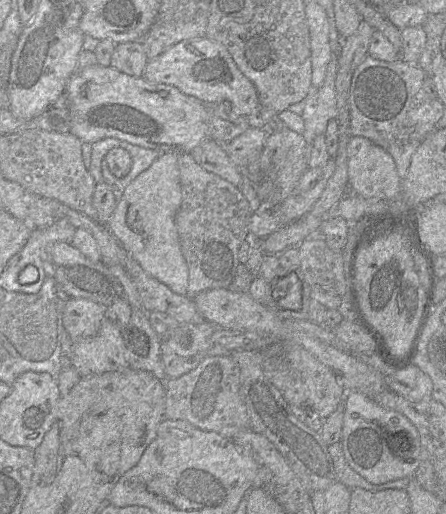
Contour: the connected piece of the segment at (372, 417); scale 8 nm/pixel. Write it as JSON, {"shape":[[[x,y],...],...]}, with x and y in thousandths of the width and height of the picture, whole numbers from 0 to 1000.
{"shape":[[[774,761],[767,784],[771,813],[760,862],[778,903],[841,944],[926,930],[942,881],[942,852],[930,827],[908,807],[854,790],[805,761]]]}

